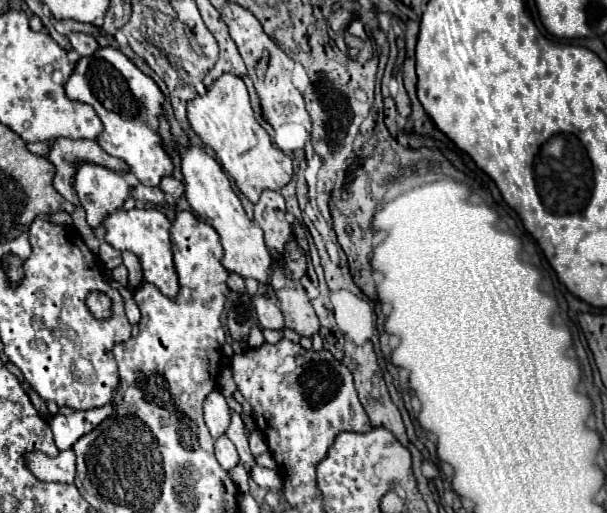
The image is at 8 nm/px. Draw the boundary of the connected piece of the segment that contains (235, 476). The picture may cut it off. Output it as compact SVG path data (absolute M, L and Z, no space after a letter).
M238 463L234 469L228 471L228 475L230 475L230 479L236 483L236 487L238 487L242 493L248 491L248 479L250 479L250 475L248 475L244 463Z

